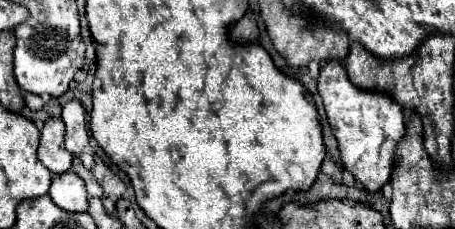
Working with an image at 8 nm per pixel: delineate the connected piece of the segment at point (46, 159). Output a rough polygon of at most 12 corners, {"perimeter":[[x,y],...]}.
{"perimeter":[[44,123],[38,159],[56,175],[70,171],[64,123]]}

